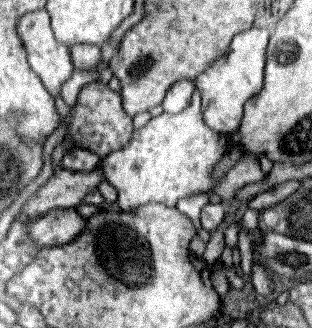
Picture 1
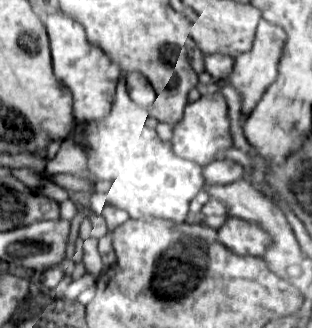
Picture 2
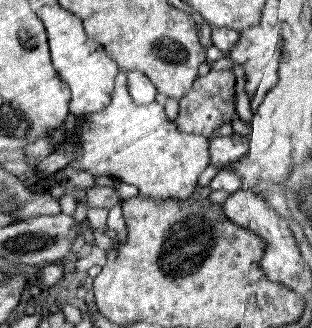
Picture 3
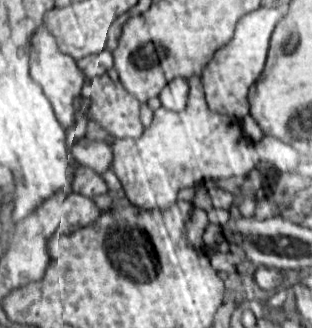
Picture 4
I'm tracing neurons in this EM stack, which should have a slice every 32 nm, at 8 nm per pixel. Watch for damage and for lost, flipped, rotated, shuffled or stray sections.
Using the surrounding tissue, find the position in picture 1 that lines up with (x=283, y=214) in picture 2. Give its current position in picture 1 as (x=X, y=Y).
(x=23, y=204)

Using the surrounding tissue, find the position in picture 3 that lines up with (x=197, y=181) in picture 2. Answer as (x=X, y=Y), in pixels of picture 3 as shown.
(x=206, y=155)

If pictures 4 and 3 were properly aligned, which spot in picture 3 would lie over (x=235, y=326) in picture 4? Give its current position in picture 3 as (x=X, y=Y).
(x=81, y=322)

